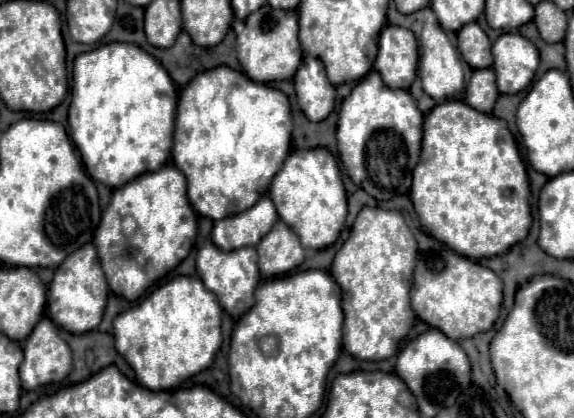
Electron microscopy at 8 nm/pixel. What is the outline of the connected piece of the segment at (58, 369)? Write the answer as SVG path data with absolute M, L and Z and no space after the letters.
M42 318L24 342L24 362L20 364L20 380L24 390L44 384L62 382L70 374L70 346L60 338L60 330L50 318Z

